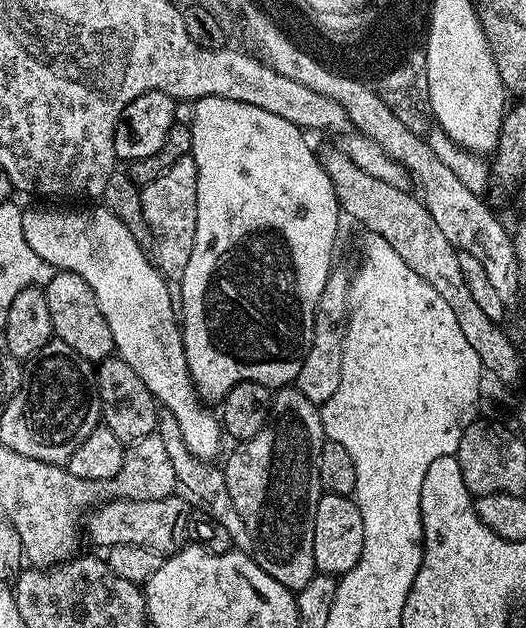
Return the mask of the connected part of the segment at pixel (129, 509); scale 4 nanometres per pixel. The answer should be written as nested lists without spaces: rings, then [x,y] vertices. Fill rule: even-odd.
[[[170,496],[163,500],[131,500],[110,498],[88,511],[83,530],[97,546],[146,546],[162,556],[168,556],[181,549],[187,542],[187,519],[191,507],[184,498]]]

